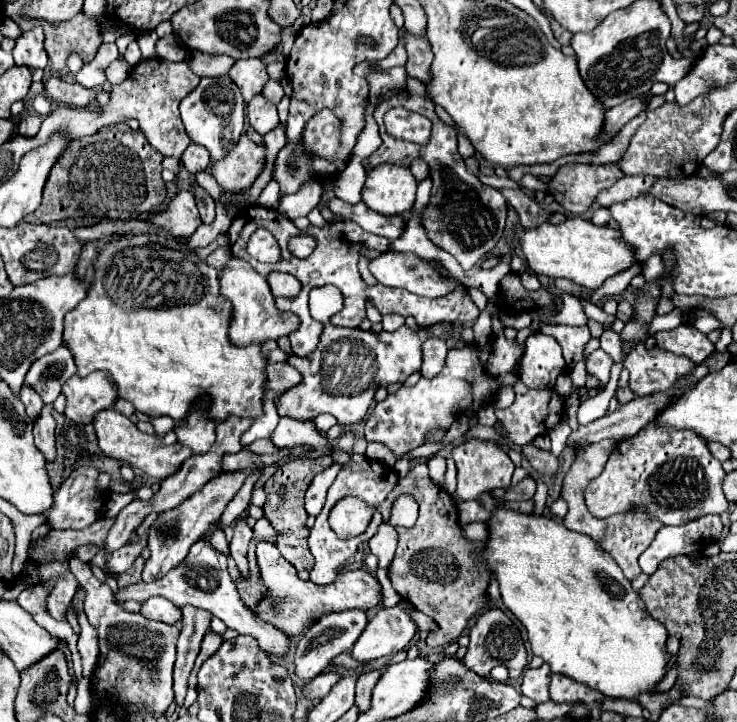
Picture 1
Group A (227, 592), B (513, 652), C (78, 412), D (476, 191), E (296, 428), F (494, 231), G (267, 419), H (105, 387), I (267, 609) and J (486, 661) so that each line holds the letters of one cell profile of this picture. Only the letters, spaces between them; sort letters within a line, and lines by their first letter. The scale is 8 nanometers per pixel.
A
B J
C H
D F
E
G
I

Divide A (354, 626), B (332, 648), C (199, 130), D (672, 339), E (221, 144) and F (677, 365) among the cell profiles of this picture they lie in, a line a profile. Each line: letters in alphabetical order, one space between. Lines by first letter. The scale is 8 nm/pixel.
A B
C E
D
F

